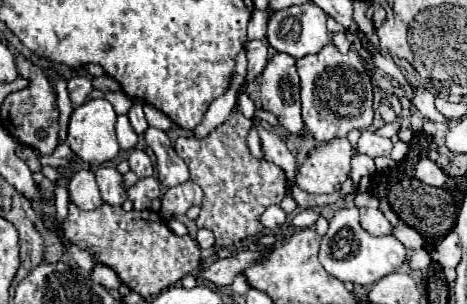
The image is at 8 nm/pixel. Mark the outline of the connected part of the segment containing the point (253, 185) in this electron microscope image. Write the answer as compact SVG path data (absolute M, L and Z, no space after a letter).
M234 106L230 118L210 136L202 140L178 138L174 144L176 154L186 162L190 170L190 180L204 190L202 210L196 218L196 226L214 232L216 248L228 248L248 236L262 234L262 212L272 204L280 204L286 194L284 170L276 164L270 164L268 160L252 156L246 142L246 136L252 126L256 126L254 120L246 118L238 110L238 106Z

